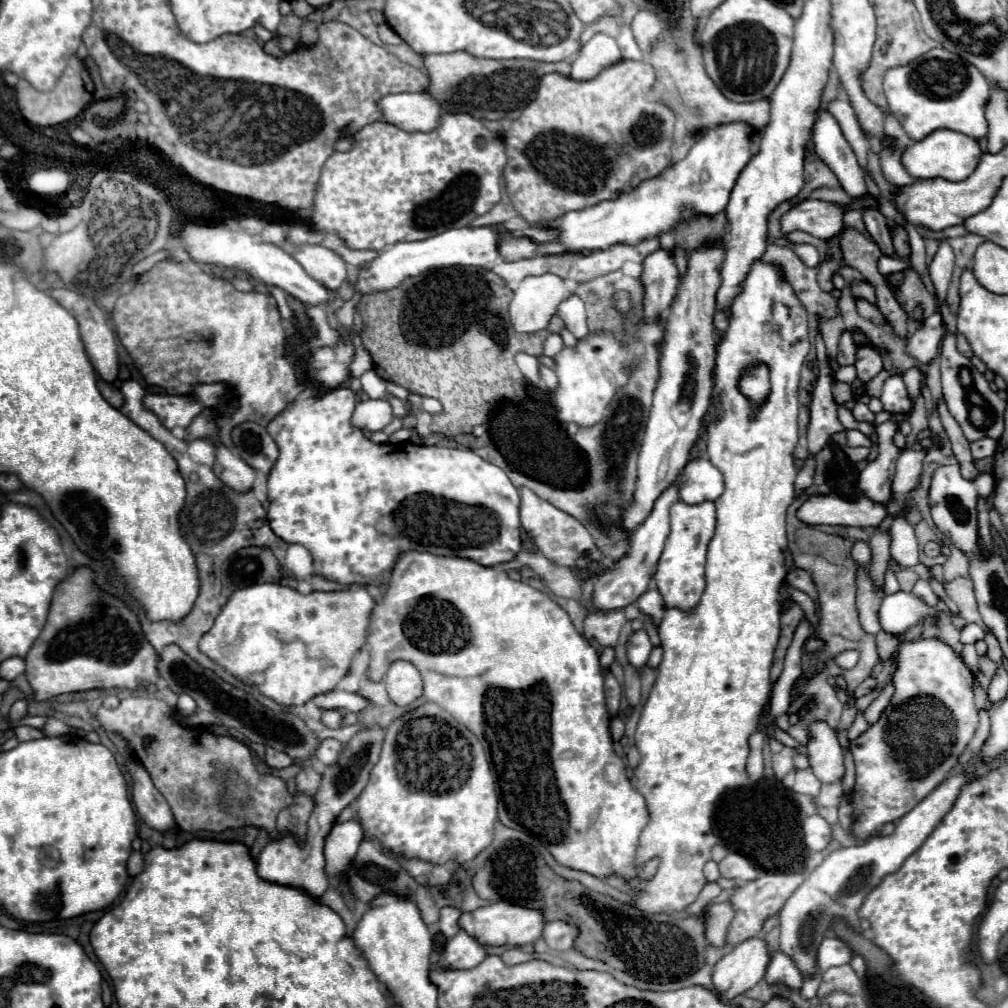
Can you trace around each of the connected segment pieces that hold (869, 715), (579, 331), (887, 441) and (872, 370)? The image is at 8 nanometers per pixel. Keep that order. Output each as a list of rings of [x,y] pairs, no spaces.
[[[886,683],[882,693],[864,709],[864,719],[868,723],[876,723],[876,719],[882,715],[884,707],[890,703],[890,699],[892,699],[892,683]]]
[[[572,293],[568,299],[564,299],[558,305],[558,317],[566,323],[566,327],[574,333],[574,337],[584,337],[588,335],[588,325],[586,325],[586,309],[584,301]]]
[[[894,415],[894,419],[876,425],[878,433],[878,457],[876,461],[870,461],[864,471],[858,475],[858,489],[872,499],[874,503],[888,503],[890,499],[890,487],[894,479],[894,467],[900,455],[900,449],[892,443],[894,433],[898,431],[896,421],[906,419],[908,415]]]
[[[860,347],[856,353],[856,371],[862,381],[870,381],[882,371],[882,357],[872,347]]]

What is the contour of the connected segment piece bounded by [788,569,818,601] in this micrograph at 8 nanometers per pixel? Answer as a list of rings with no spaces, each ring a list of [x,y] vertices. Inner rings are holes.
[[[792,569],[790,575],[788,575],[788,583],[790,583],[794,589],[804,591],[806,595],[810,595],[812,599],[818,601],[818,597],[816,597],[816,587],[814,587],[814,583],[812,583],[812,579],[810,579],[810,575],[808,575],[806,571],[802,571],[802,569]]]

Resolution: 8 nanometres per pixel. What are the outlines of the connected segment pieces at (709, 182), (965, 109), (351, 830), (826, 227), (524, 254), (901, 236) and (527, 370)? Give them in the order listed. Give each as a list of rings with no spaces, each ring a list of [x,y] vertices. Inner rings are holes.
[[[728,123],[708,129],[682,161],[666,167],[658,177],[646,179],[630,193],[620,193],[612,201],[568,211],[552,221],[542,221],[540,225],[554,229],[558,233],[556,241],[566,251],[582,253],[606,251],[618,243],[636,245],[644,239],[654,239],[670,231],[678,225],[678,221],[690,221],[698,215],[714,217],[728,205],[730,191],[752,155],[752,139],[754,133],[744,123]]]
[[[942,47],[924,53],[908,65],[890,69],[884,77],[884,93],[890,113],[914,141],[936,129],[952,129],[972,139],[982,139],[988,133],[984,111],[990,99],[990,85],[986,77],[974,65]]]
[[[356,819],[336,821],[324,839],[325,870],[332,877],[344,877],[364,831]]]
[[[804,199],[792,205],[780,217],[780,231],[784,235],[792,231],[806,231],[814,237],[830,241],[842,231],[842,227],[842,207],[814,199]]]
[[[498,227],[498,253],[502,255],[504,261],[518,261],[518,259],[528,259],[528,257],[536,257],[538,249],[542,247],[542,243],[532,241],[530,237],[516,237],[512,235],[512,231]]]
[[[904,229],[896,231],[896,235],[892,237],[894,239],[894,249],[896,249],[896,255],[898,257],[904,257],[908,259],[910,257],[910,245],[908,245],[908,233]]]
[[[516,353],[514,359],[516,359],[516,365],[520,367],[522,375],[524,375],[530,383],[538,385],[538,381],[540,381],[540,377],[538,377],[538,367],[540,367],[538,359],[532,357],[532,355],[528,355],[528,353]]]

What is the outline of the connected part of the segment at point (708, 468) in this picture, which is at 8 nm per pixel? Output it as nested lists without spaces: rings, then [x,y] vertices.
[[[706,457],[684,467],[684,487],[680,489],[680,499],[684,503],[696,505],[704,501],[716,501],[722,491],[722,473]]]

